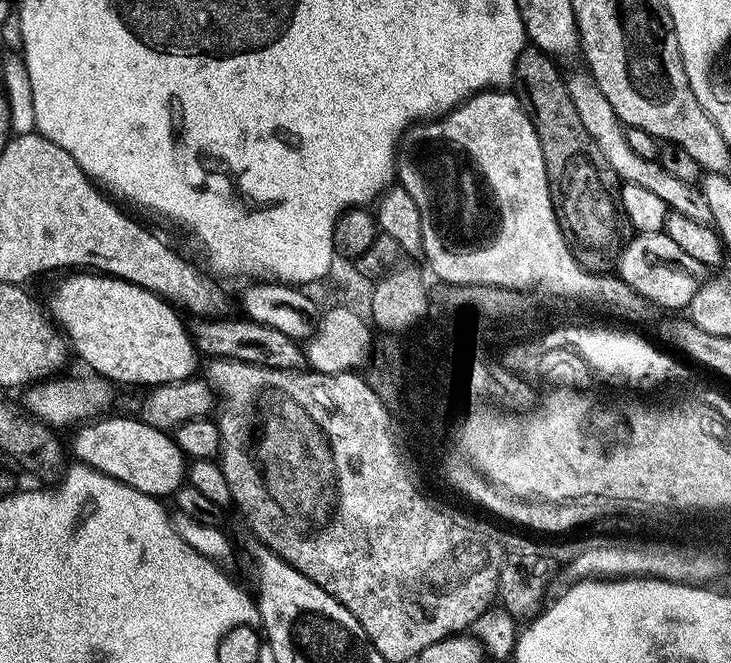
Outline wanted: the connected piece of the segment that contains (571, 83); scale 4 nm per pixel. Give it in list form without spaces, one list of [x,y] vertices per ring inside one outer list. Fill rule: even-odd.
[[[581,68],[581,70],[576,70],[570,74],[568,72],[565,77],[565,84],[578,116],[579,127],[584,128],[603,160],[622,177],[620,179],[638,183],[646,190],[653,191],[654,194],[658,195],[658,198],[667,202],[671,211],[686,214],[688,218],[694,218],[695,221],[704,223],[711,221],[708,202],[703,191],[697,185],[672,175],[665,170],[662,163],[657,159],[642,158],[630,148],[625,127],[620,123],[615,110],[610,106],[610,102],[606,101],[606,96],[602,94],[600,85],[587,69]]]

